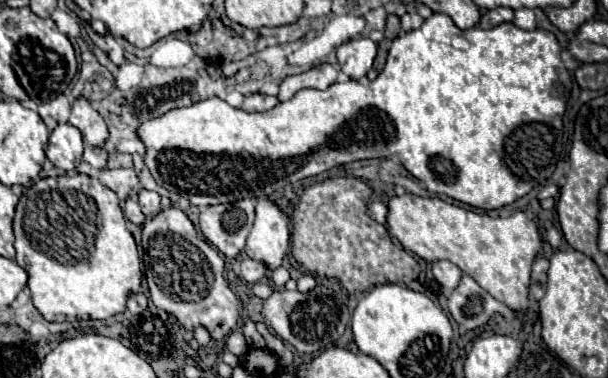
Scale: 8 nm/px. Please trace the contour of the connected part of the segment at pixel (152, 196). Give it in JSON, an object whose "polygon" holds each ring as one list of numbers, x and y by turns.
{"polygon":[[141,191,139,193,139,203,141,203,141,211,145,215,157,215,161,211,161,197,155,191]]}

